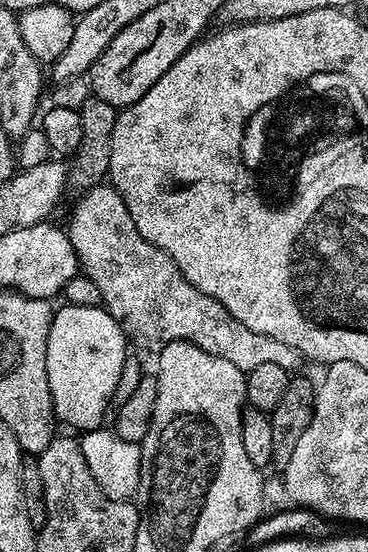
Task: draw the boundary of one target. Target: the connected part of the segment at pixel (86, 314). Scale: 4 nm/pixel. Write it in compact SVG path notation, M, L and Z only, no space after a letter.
M68 304L62 305L62 310L58 309L53 315L53 323L49 329L47 336L47 384L51 384L51 396L53 397L53 413L62 423L66 422L69 426L74 426L77 432L84 432L87 430L96 430L102 425L101 417L105 414L105 409L111 406L113 402L113 393L119 384L119 372L123 368L125 359L127 357L127 339L124 332L121 331L121 325L109 315L108 310L101 306L70 306Z

